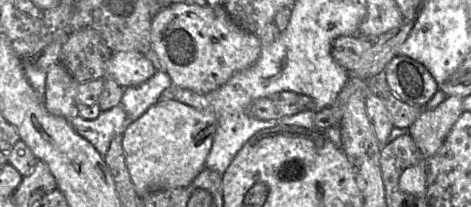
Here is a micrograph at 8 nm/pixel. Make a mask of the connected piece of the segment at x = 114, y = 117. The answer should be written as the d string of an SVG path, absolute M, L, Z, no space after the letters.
M118 104L109 110L101 111L94 120L87 120L76 114L70 123L74 130L104 157L112 139L117 135L123 135L131 121L123 106Z

